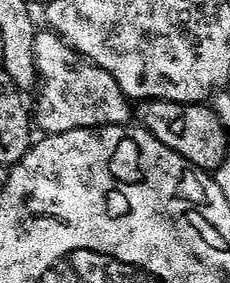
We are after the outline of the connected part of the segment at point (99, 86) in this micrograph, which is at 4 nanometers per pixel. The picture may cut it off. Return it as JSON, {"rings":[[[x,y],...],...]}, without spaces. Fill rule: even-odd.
{"rings":[[[38,31],[35,58],[41,93],[37,96],[37,105],[32,105],[31,120],[42,133],[80,128],[100,130],[107,124],[130,123],[131,104],[119,90],[119,82],[115,82],[115,78],[111,78],[111,74],[107,74],[107,70],[103,70],[98,64],[83,62],[82,57],[56,32]]]}

